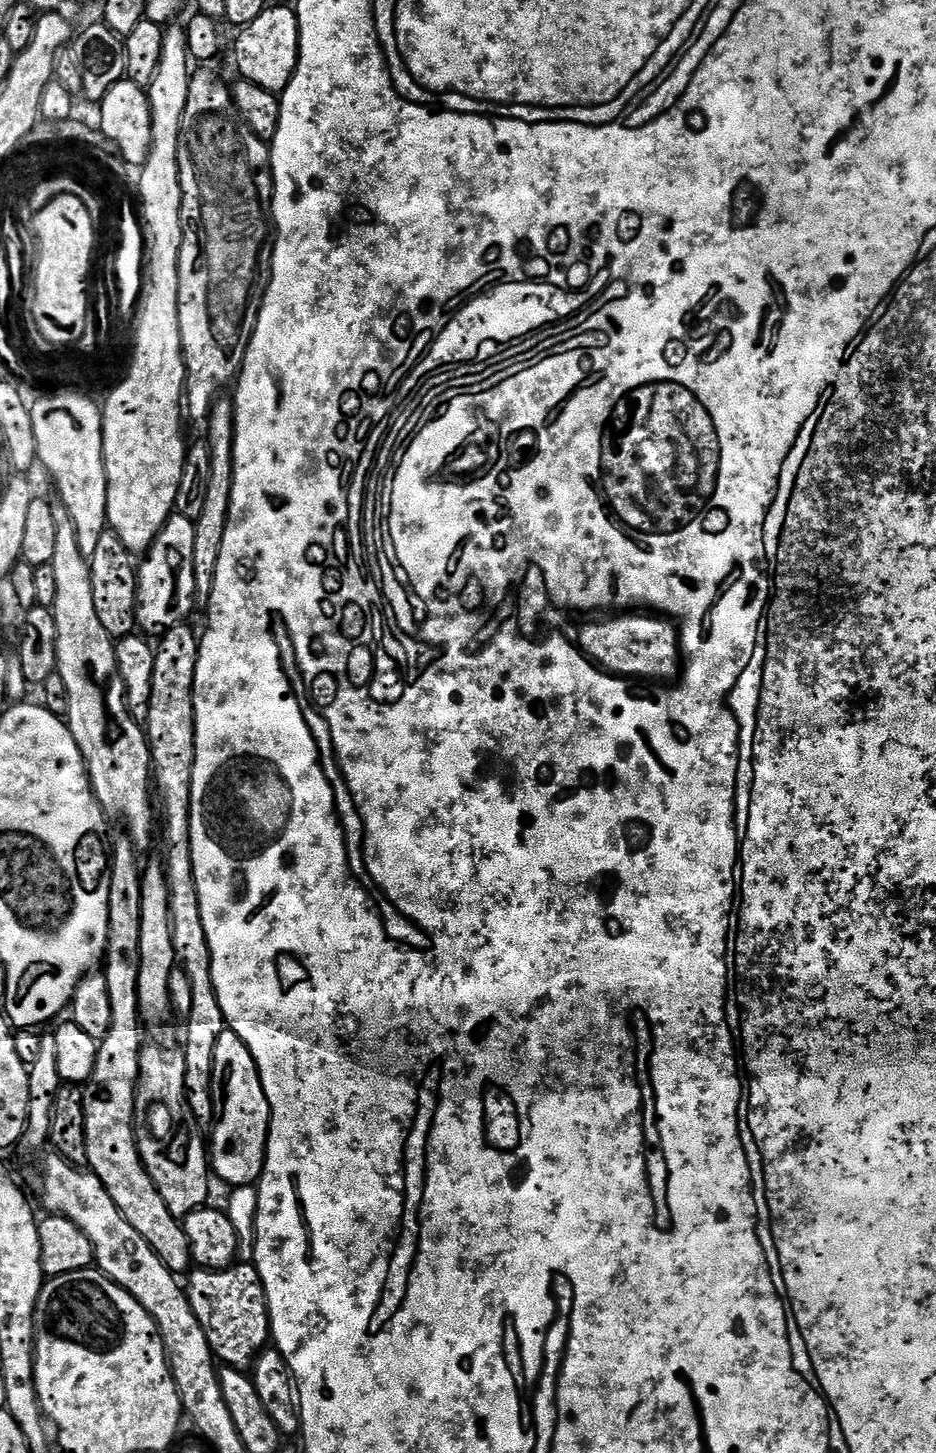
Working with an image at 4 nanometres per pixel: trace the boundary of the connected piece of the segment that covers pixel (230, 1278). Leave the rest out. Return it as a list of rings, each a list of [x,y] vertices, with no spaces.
[[[237,1262],[230,1268],[215,1270],[197,1267],[188,1278],[188,1301],[194,1310],[194,1318],[198,1318],[202,1330],[206,1330],[206,1342],[210,1342],[212,1355],[229,1368],[251,1369],[256,1357],[269,1347],[272,1335],[266,1290],[255,1263]]]

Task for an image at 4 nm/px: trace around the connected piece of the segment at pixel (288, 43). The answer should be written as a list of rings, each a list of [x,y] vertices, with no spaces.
[[[295,7],[265,8],[250,26],[239,29],[240,37],[236,40],[236,68],[245,80],[254,82],[254,86],[262,86],[262,90],[283,93],[284,87],[292,81],[296,63],[300,57],[300,35],[298,34],[298,18]]]

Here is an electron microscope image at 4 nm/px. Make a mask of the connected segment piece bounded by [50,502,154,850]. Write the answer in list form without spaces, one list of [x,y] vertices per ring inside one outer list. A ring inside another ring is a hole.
[[[59,502],[52,504],[54,510],[54,523],[57,531],[56,549],[54,550],[54,558],[51,566],[54,568],[55,575],[55,589],[57,594],[54,597],[54,602],[50,607],[54,622],[57,624],[57,662],[56,672],[62,678],[62,682],[66,682],[66,694],[70,694],[70,706],[68,707],[68,715],[66,723],[68,729],[72,731],[74,742],[78,742],[78,750],[84,759],[84,765],[88,767],[88,777],[92,783],[92,793],[96,796],[101,808],[104,809],[105,817],[112,818],[112,816],[121,816],[124,819],[124,824],[128,827],[126,836],[132,840],[133,845],[137,849],[143,850],[152,844],[152,796],[154,800],[154,792],[150,787],[150,781],[153,779],[152,775],[152,750],[148,746],[148,737],[145,729],[135,720],[135,718],[128,712],[128,700],[124,696],[124,683],[120,677],[118,670],[118,662],[116,661],[116,645],[110,634],[106,634],[106,629],[102,626],[102,622],[98,622],[98,614],[94,611],[94,593],[90,590],[90,566],[88,565],[88,557],[82,554],[82,550],[78,550],[78,534],[74,530],[74,522],[70,519],[70,514],[66,510],[66,506]]]

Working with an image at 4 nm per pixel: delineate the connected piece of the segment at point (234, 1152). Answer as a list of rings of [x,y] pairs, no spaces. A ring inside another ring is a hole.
[[[225,1030],[214,1046],[214,1082],[212,1083],[212,1101],[214,1114],[210,1129],[210,1168],[224,1184],[229,1186],[255,1185],[264,1173],[264,1155],[268,1149],[268,1127],[272,1111],[270,1102],[266,1102],[266,1090],[262,1090],[262,1078],[258,1066],[242,1038],[231,1030]]]

